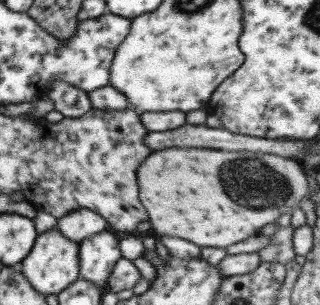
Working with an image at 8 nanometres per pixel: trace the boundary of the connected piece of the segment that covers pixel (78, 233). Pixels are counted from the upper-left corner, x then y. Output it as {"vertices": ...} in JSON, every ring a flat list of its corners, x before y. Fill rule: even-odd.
{"vertices":[[78,208,57,219,55,227,70,241,79,243,89,235,100,233,107,228,106,220,91,209]]}

